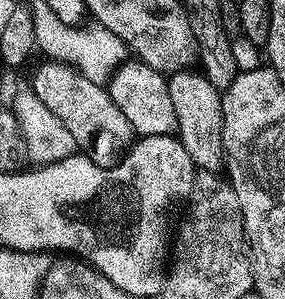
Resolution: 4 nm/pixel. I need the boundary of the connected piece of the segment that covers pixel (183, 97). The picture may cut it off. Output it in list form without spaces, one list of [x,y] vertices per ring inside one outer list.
[[[195,69],[176,71],[167,80],[169,98],[177,109],[179,129],[177,138],[185,145],[185,153],[193,160],[199,171],[218,172],[224,166],[223,154],[223,97],[220,91],[202,73]]]

